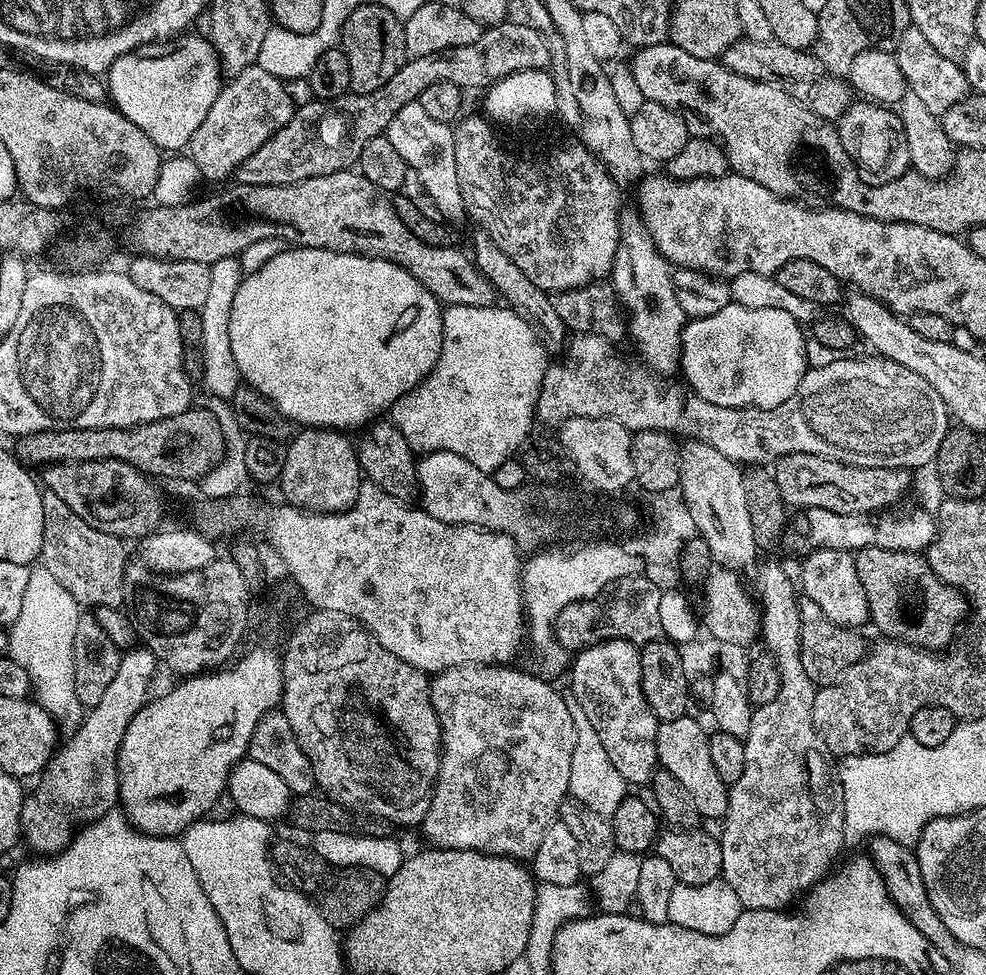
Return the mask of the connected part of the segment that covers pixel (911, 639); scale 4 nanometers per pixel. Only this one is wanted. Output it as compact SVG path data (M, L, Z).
M864 548L855 553L859 581L866 592L869 602L871 626L877 628L881 637L889 640L900 640L904 644L912 644L915 648L927 648L928 651L938 652L949 644L954 627L967 615L967 597L957 591L951 584L938 579L927 559L919 552L900 552L898 549Z

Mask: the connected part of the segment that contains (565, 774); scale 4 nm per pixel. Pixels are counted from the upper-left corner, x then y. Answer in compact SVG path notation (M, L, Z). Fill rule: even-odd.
M465 666L447 668L445 672L431 677L430 698L440 723L440 778L432 788L432 800L428 803L426 818L422 825L427 843L433 848L474 850L491 856L509 856L511 860L531 861L532 855L542 842L542 834L560 815L562 802L569 795L570 758L574 758L574 718L566 710L564 692L556 689L555 683L543 680L538 674L519 672L516 666Z

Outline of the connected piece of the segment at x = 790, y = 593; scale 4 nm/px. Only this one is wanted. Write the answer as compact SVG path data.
M780 564L759 565L760 577L756 580L758 611L763 647L774 658L780 674L780 689L774 702L753 707L750 730L743 737L746 750L746 770L742 778L728 790L728 809L722 817L724 829L718 832L722 846L722 879L738 894L741 909L784 910L796 895L807 893L825 876L832 863L844 848L844 803L840 793L837 769L830 759L828 748L814 726L812 707L817 685L806 678L800 657L800 605L794 576Z

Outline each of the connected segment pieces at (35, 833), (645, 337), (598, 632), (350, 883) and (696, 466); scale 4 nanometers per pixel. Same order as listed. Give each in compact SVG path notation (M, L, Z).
M133 646L123 653L118 662L118 674L114 674L113 680L110 681L110 686L106 686L106 691L102 693L102 702L98 702L98 706L87 709L84 713L84 720L80 727L75 732L67 737L68 742L59 747L59 750L53 755L52 759L48 761L48 767L44 769L42 775L39 777L38 783L40 785L36 788L36 793L25 795L24 805L22 806L22 814L20 815L20 830L23 839L28 839L28 844L33 848L33 853L36 854L55 854L61 852L68 843L72 841L74 833L81 826L92 823L93 820L102 818L107 812L113 811L117 807L120 798L120 783L118 782L118 750L122 746L122 738L126 734L126 726L130 726L130 718L134 718L134 714L138 714L138 710L142 710L142 706L148 703L150 693L148 691L152 688L152 679L156 676L156 668L158 669L158 661L156 655L150 651L149 648L143 646Z
M621 215L620 241L612 263L610 283L626 313L626 332L640 351L639 359L656 374L675 373L680 366L680 336L686 317L674 294L673 271L673 265L657 250L643 219L639 215Z
M643 574L623 577L602 589L592 600L576 601L566 606L557 616L556 640L571 654L594 646L603 640L625 640L637 646L663 637L662 622L658 611L661 591Z
M277 839L270 848L270 859L279 875L296 891L311 900L322 918L337 930L347 930L357 924L384 896L386 878L365 868L339 868L320 856L311 847L303 848L292 840Z
M695 438L689 439L680 449L679 486L697 533L709 546L713 561L737 574L744 574L752 563L755 565L758 549L754 542L754 526L750 526L741 465L714 450L714 446L706 446Z

